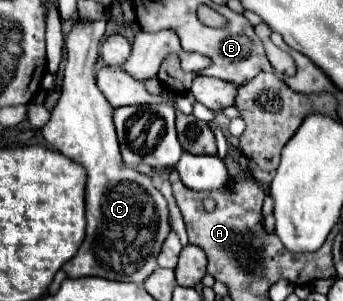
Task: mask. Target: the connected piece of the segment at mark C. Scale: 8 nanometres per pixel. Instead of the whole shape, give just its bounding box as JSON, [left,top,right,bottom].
[42,18,170,284]

